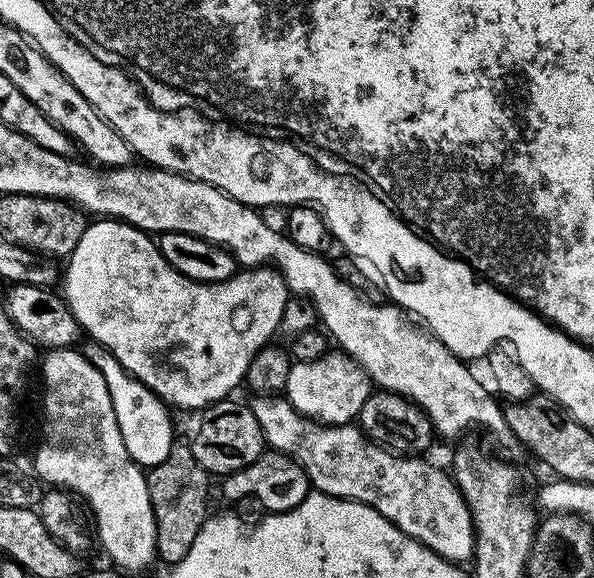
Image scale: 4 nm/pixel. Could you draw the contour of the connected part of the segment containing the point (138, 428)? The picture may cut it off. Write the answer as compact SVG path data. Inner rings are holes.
M92 342L86 345L83 348L85 357L97 367L99 374L103 374L107 382L107 390L115 406L115 418L119 422L127 454L131 454L133 461L141 465L142 469L154 468L156 464L163 462L163 458L167 458L171 446L175 443L173 420L169 417L170 409L150 388L143 386L143 382L139 382L127 370L123 370L123 366L119 366L119 362L104 346Z

